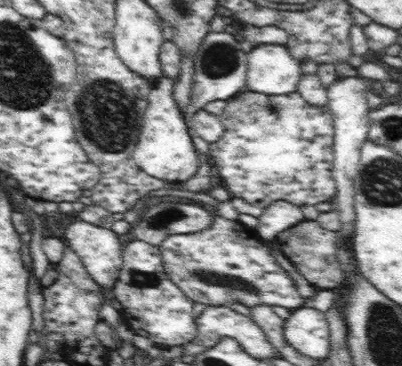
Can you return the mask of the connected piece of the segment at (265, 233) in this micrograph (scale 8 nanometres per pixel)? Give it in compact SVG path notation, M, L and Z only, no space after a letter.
M279 200L264 208L263 215L258 217L260 223L255 232L266 241L273 241L283 230L293 227L305 220L300 206L291 202Z

